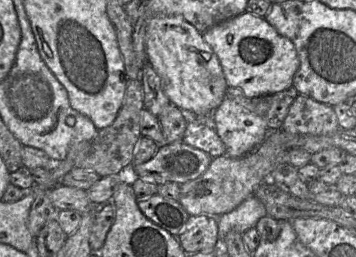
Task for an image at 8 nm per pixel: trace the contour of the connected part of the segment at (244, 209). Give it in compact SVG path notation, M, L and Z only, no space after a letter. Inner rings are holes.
M250 196L231 212L217 218L219 240L230 231L245 233L256 227L259 219L266 215L268 214L263 203L257 197Z

